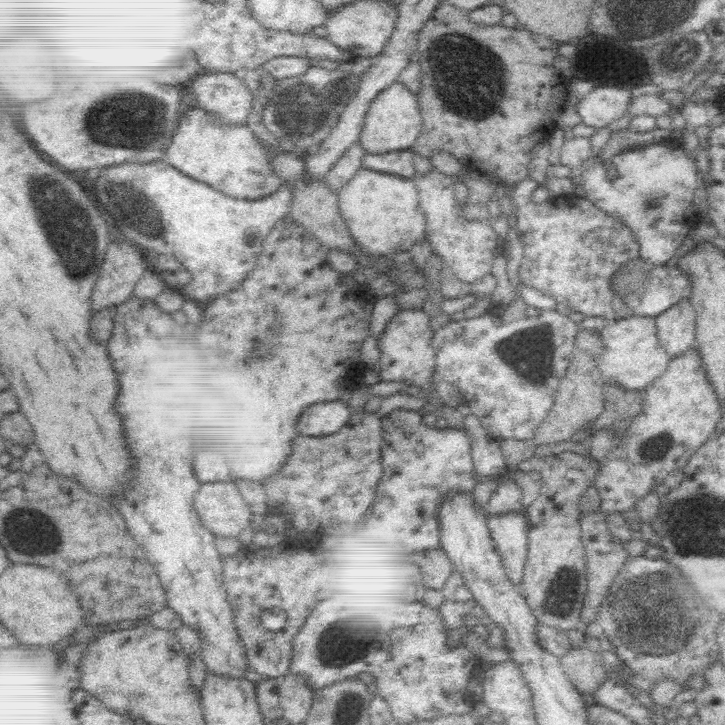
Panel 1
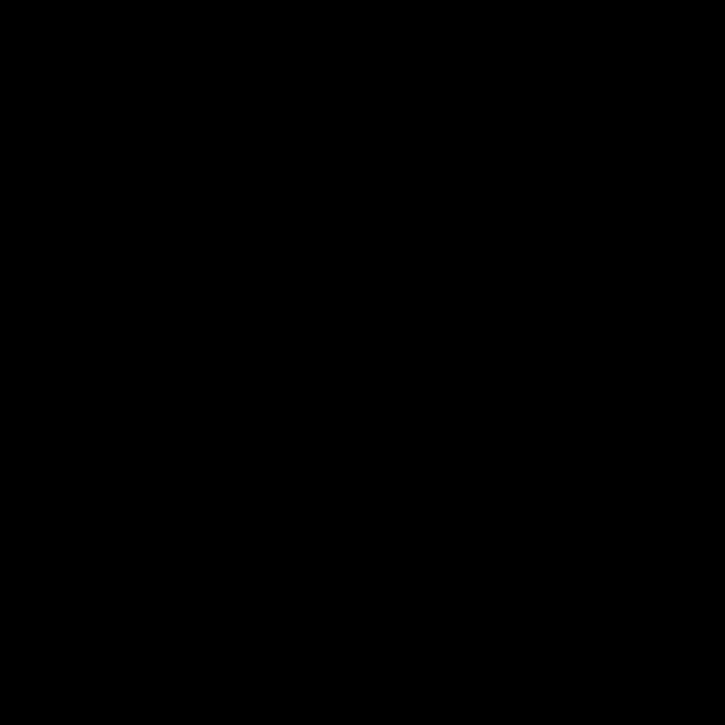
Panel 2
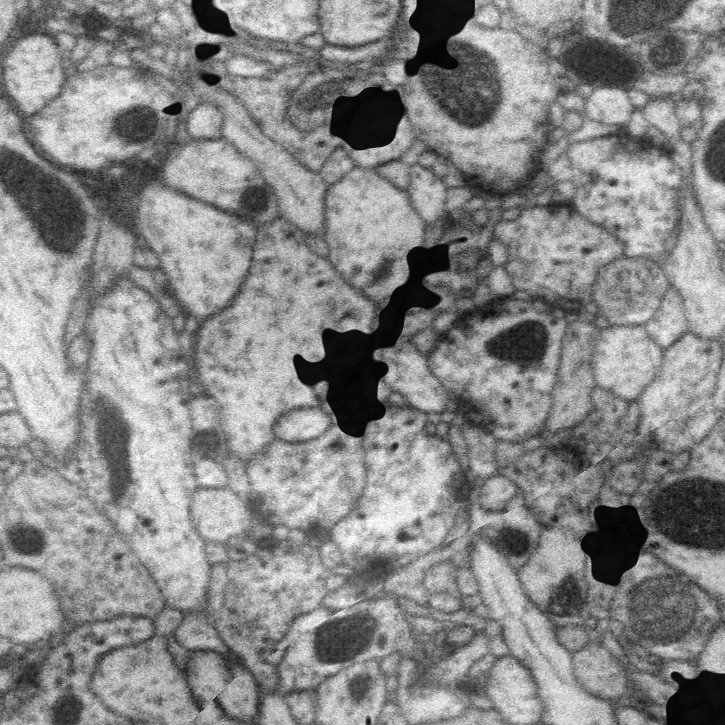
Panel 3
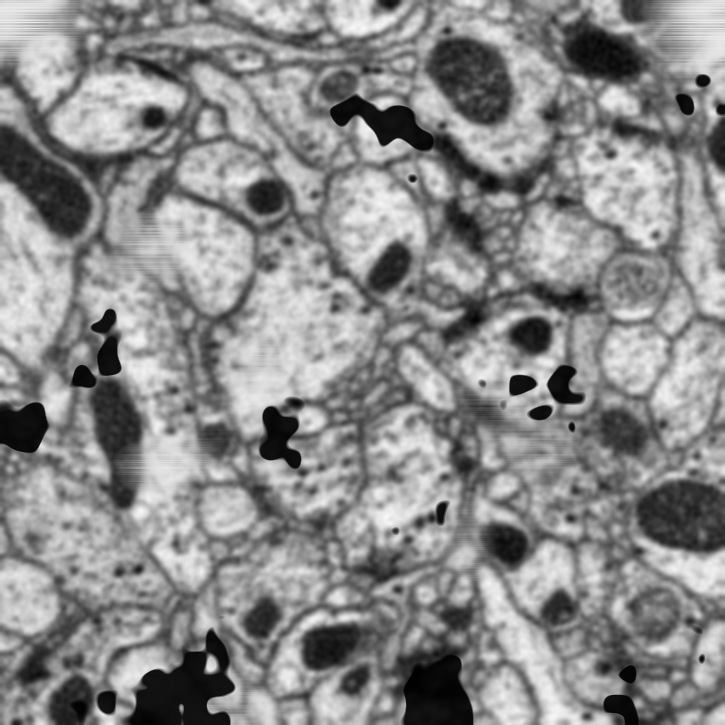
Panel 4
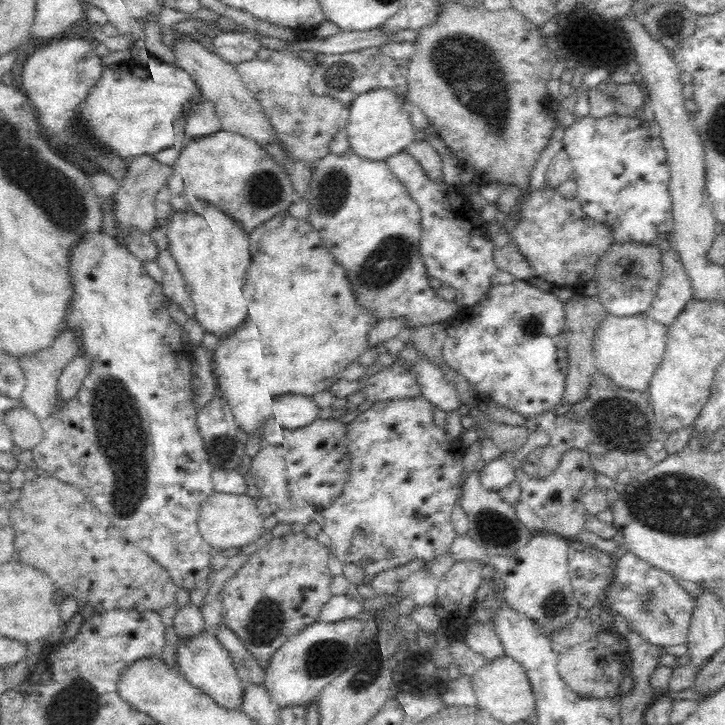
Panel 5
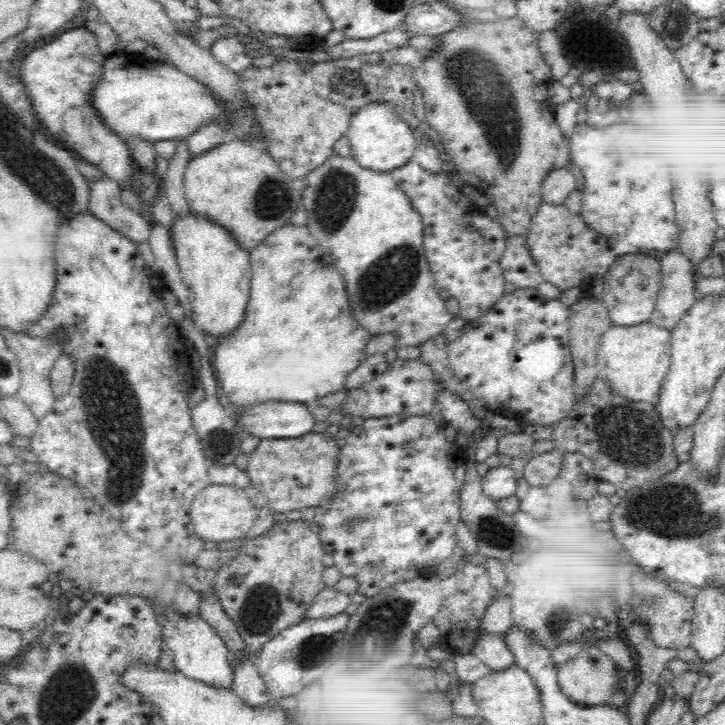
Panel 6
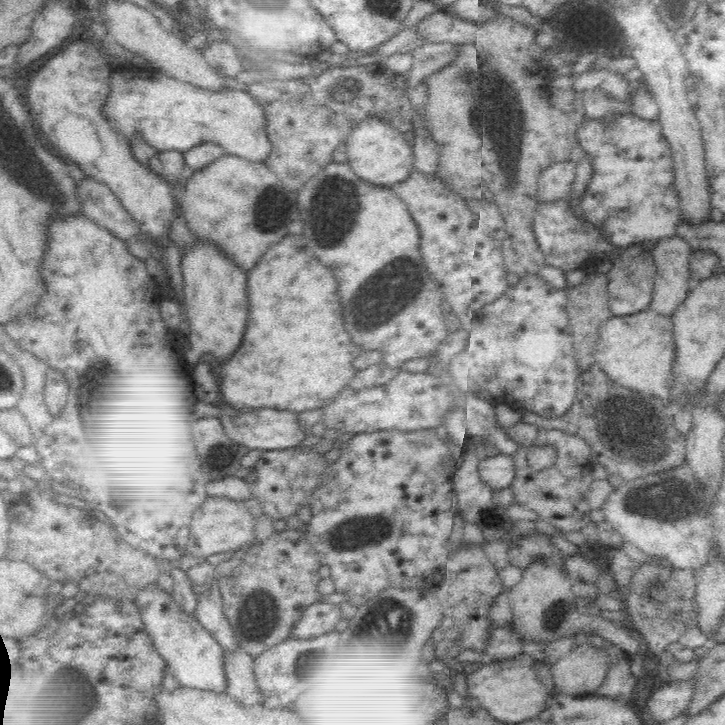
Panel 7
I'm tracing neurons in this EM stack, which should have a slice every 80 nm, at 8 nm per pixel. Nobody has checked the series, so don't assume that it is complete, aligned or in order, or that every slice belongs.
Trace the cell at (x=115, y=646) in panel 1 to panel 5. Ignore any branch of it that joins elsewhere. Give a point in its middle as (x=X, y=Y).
(x=156, y=689)

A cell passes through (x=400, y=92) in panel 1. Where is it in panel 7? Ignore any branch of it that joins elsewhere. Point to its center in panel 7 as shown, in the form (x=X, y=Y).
(x=381, y=155)

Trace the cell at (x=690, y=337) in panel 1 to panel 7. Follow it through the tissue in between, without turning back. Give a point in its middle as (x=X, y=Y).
(x=672, y=257)

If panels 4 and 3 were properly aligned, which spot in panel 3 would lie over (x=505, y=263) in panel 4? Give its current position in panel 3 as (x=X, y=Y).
(x=498, y=268)

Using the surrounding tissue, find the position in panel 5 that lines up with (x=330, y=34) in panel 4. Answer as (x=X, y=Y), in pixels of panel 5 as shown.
(x=326, y=25)

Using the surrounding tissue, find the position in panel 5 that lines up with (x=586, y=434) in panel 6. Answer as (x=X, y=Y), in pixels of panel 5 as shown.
(x=582, y=425)

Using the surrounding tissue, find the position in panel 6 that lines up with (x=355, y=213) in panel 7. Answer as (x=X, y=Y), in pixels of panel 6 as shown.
(x=355, y=202)

